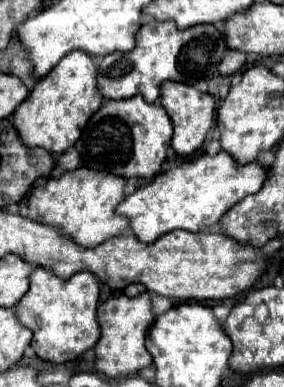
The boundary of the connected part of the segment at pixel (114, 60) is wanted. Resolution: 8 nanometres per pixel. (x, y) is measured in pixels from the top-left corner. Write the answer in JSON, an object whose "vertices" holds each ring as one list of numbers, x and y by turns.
{"vertices":[[147,19,137,31,137,45,133,51,123,53,115,51,105,55,97,65,97,85,99,93,105,99,127,99,131,95,141,93,145,101,155,103,159,97,159,85,163,81,181,81,181,83,197,83,199,79,207,79,215,75,217,65,227,55,229,47,221,31,215,25,195,25,189,29,177,29,173,21,155,21]]}

